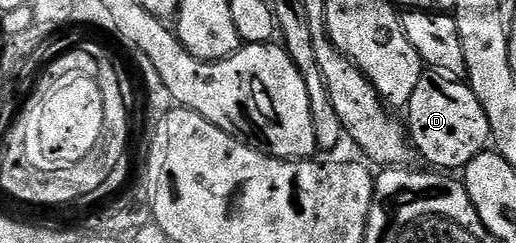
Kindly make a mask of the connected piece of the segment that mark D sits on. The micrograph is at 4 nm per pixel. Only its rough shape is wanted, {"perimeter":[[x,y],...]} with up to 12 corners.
{"perimeter":[[428,70],[406,105],[413,149],[463,170],[492,139],[463,79]]}

